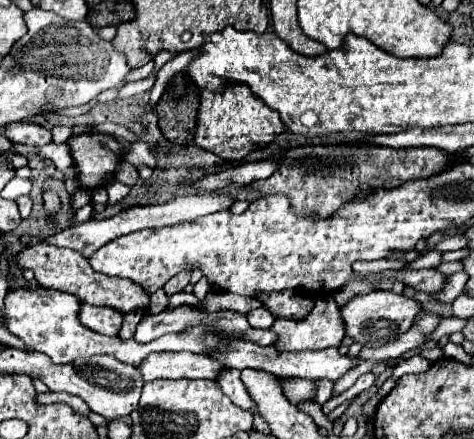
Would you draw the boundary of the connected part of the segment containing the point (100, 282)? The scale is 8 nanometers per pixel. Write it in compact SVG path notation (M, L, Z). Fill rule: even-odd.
M41 242L37 246L31 246L31 248L23 250L17 256L17 264L21 268L31 268L35 272L35 280L39 282L39 286L49 288L49 290L69 292L69 294L77 296L83 304L111 306L111 308L115 308L123 314L149 304L149 294L145 294L141 286L133 284L131 280L111 278L111 276L105 276L105 274L99 274L99 272L91 270L89 260L83 258L75 250L69 250L69 248L59 248L59 246L51 246L51 244Z

